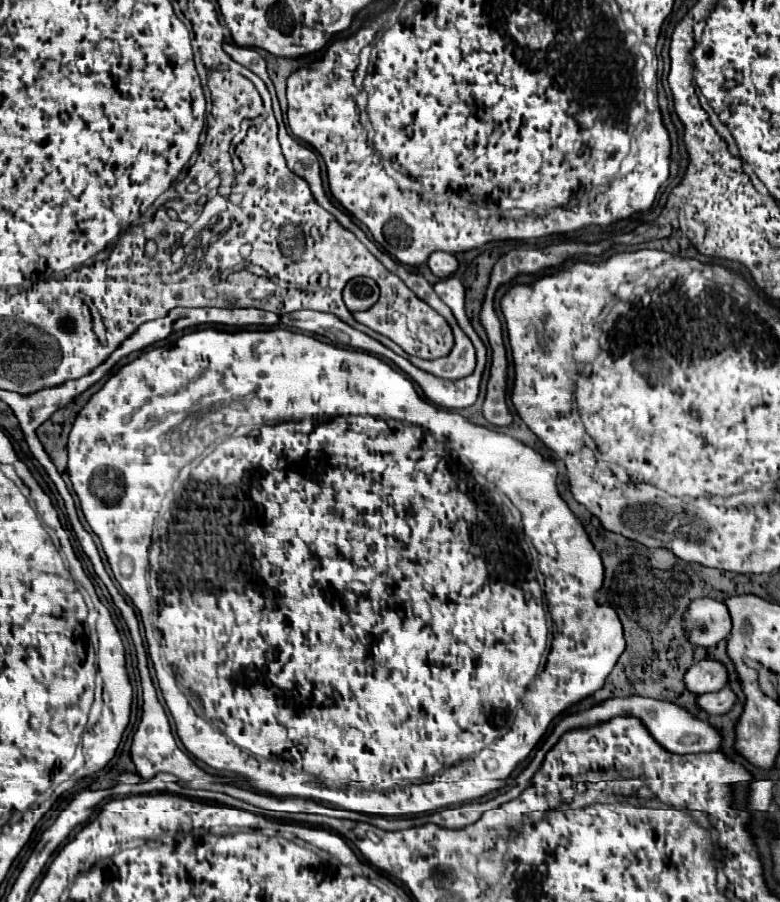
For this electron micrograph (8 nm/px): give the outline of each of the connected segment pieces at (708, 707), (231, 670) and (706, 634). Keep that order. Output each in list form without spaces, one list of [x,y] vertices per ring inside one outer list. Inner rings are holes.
[[[723,687],[721,691],[699,695],[699,707],[705,713],[713,713],[713,715],[723,715],[723,713],[731,711],[731,707],[735,703],[737,703],[737,697],[731,691],[731,687]]]
[[[209,327],[185,333],[171,349],[167,349],[167,345],[147,349],[135,361],[123,365],[115,375],[111,375],[107,383],[97,393],[93,393],[87,405],[79,411],[69,433],[67,449],[69,479],[73,491],[79,497],[85,519],[99,535],[121,589],[141,611],[149,639],[149,655],[153,659],[165,703],[177,725],[181,743],[193,757],[197,757],[211,769],[237,773],[261,793],[303,799],[311,799],[311,795],[367,795],[367,805],[335,803],[335,807],[355,807],[355,811],[359,813],[367,811],[367,815],[383,817],[419,815],[455,803],[475,801],[505,785],[513,769],[531,753],[531,749],[547,731],[549,723],[561,711],[603,687],[605,677],[611,673],[613,665],[625,649],[623,627],[617,611],[611,605],[597,603],[597,591],[603,587],[605,579],[601,553],[591,543],[583,521],[561,499],[557,491],[555,463],[509,435],[475,425],[459,413],[441,409],[431,401],[425,401],[417,395],[415,387],[403,373],[395,371],[383,359],[367,351],[337,347],[319,341],[313,335],[281,327],[265,331],[221,331]],[[319,415],[347,415],[347,419],[327,419]],[[433,435],[443,435],[443,439],[447,439],[451,447],[443,441],[437,441]],[[169,500],[169,515],[155,525],[155,519],[159,513],[163,513],[162,508]],[[369,513],[379,513],[379,521],[375,521],[373,527],[367,525]],[[147,573],[151,573],[151,599],[147,591]],[[543,591],[551,613],[553,639],[547,659],[543,667],[539,667],[549,637],[543,609]],[[151,601],[157,609],[155,625],[151,623]],[[187,697],[189,701],[197,701],[203,717],[195,713]]]
[[[695,599],[685,613],[689,641],[711,647],[731,633],[731,615],[727,605],[717,599]]]

